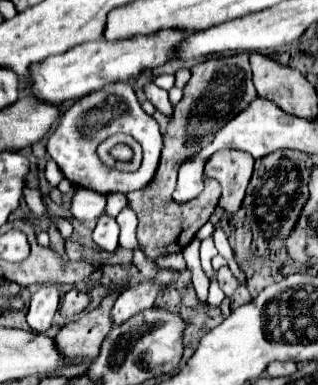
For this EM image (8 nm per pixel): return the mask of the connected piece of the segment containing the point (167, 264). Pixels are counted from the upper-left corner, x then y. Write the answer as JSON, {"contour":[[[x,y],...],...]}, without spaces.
{"contour":[[[181,252],[159,256],[159,258],[155,258],[155,264],[157,264],[157,268],[165,268],[165,270],[171,270],[177,274],[183,274],[187,270],[187,264],[185,264],[185,258]]]}

